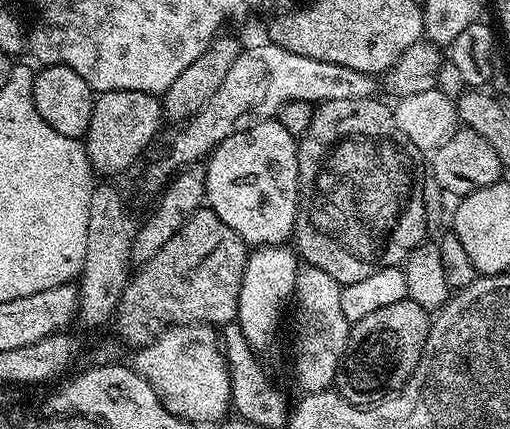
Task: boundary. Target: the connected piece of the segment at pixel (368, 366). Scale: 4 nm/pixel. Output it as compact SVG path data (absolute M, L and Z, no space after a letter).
M410 298L388 305L386 309L378 309L377 312L370 313L370 317L351 324L348 344L336 374L336 392L347 403L368 405L381 393L399 389L420 364L429 326L429 312Z

